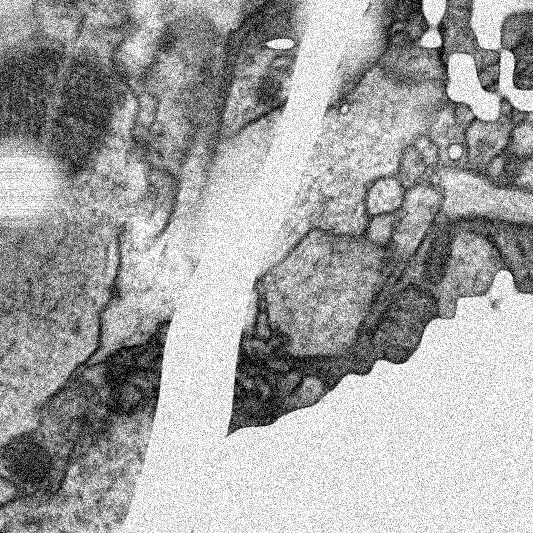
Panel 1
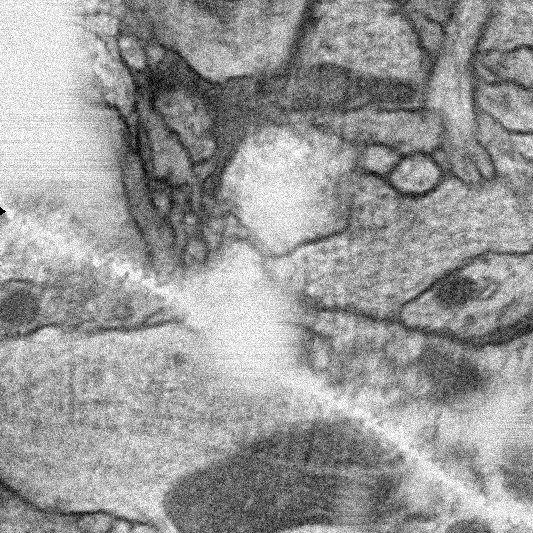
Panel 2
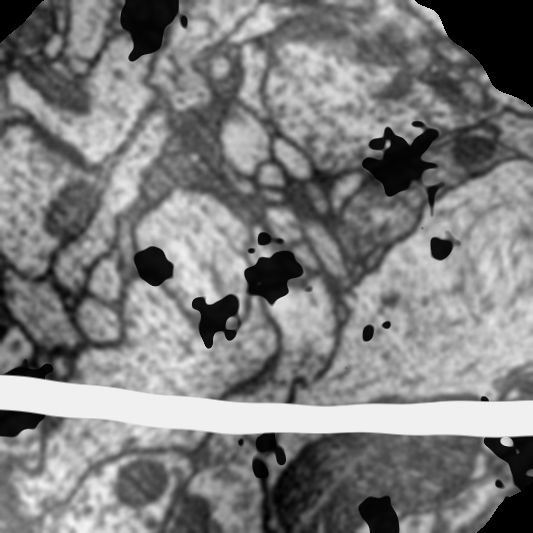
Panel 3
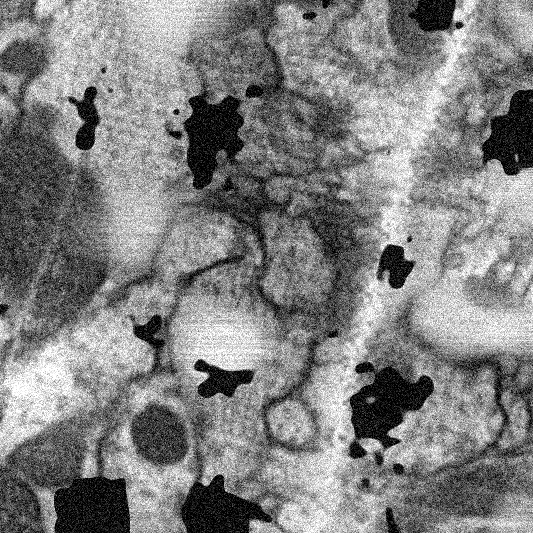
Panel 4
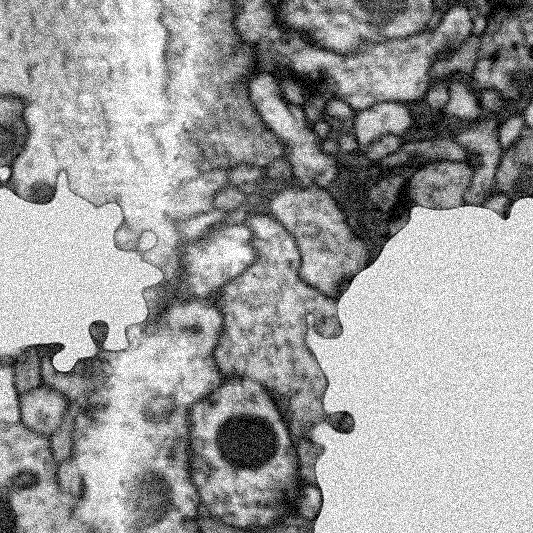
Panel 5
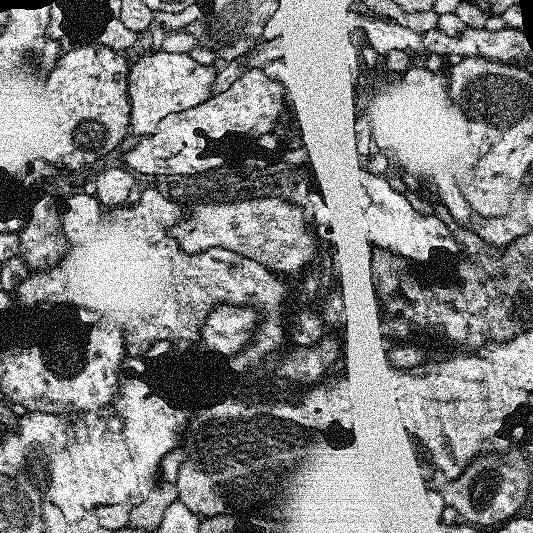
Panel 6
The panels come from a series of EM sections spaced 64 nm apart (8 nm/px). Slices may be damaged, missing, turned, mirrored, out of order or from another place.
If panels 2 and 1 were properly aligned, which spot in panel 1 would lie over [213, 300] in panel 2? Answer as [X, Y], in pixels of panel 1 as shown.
[140, 299]

